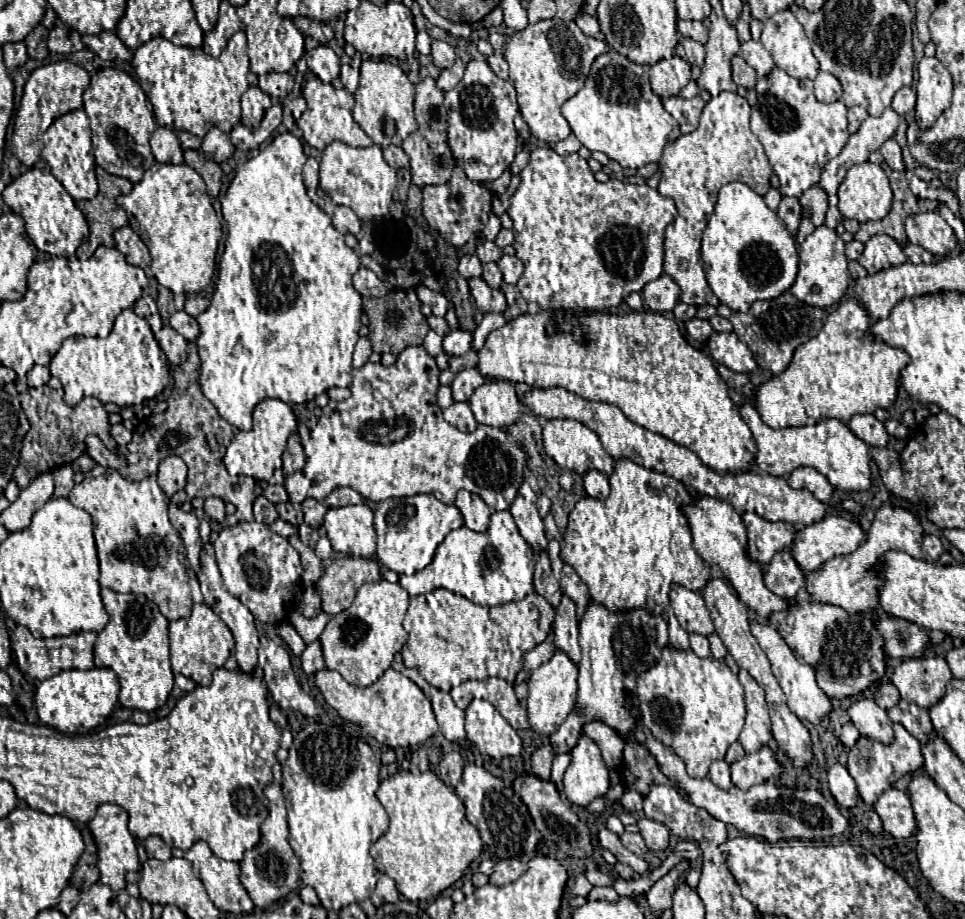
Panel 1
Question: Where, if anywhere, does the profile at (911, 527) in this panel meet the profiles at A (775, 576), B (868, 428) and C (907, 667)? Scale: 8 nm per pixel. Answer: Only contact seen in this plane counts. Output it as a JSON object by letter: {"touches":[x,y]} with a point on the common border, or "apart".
{"A":{"touches":[804,581]},"B":"apart","C":"apart"}

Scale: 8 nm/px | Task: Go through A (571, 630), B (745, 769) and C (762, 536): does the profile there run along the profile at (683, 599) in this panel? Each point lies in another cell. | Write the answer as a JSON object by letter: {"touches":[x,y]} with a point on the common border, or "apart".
{"A":"apart","B":"apart","C":"apart"}

